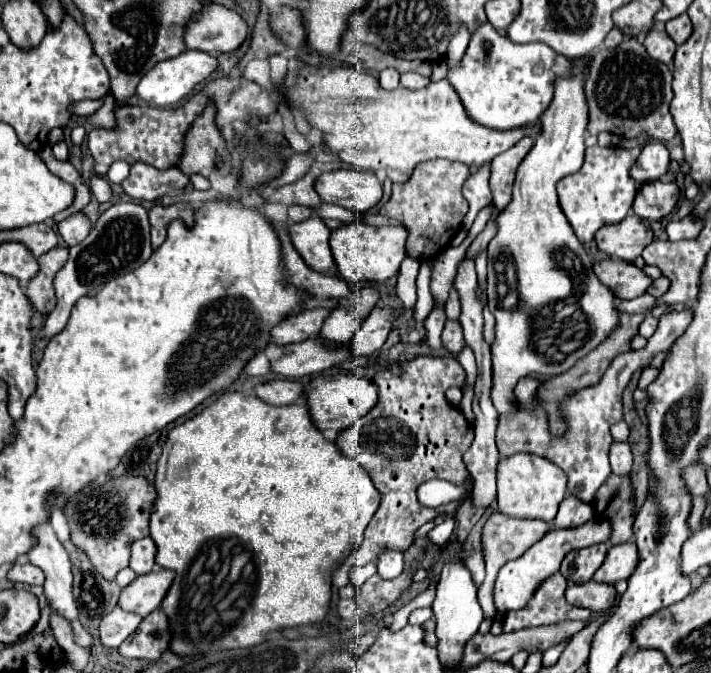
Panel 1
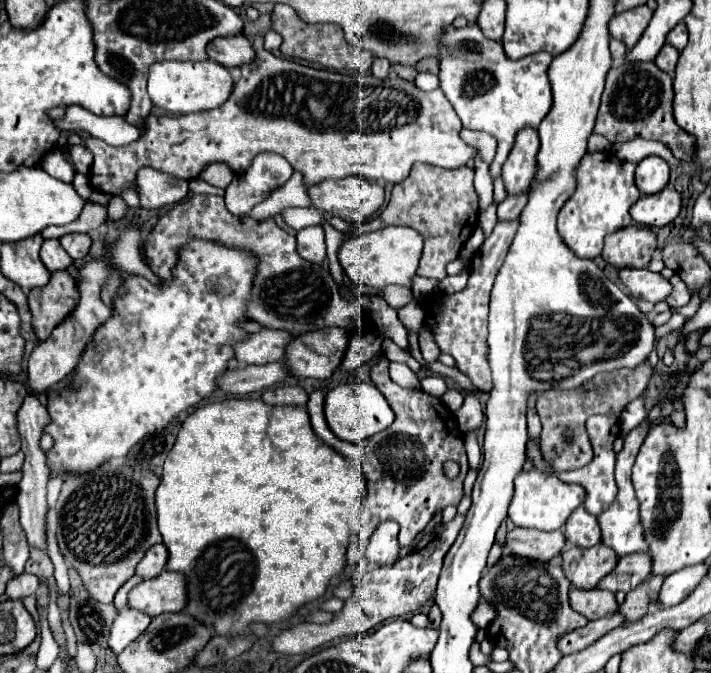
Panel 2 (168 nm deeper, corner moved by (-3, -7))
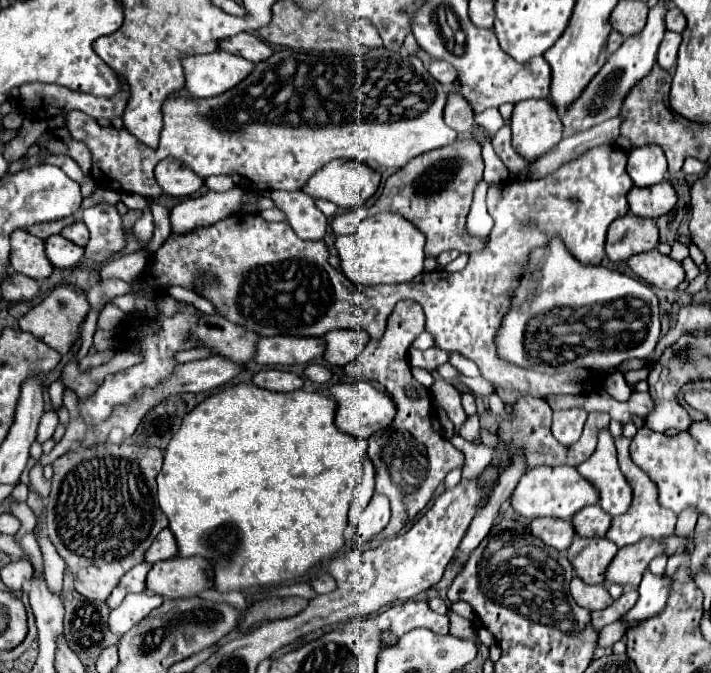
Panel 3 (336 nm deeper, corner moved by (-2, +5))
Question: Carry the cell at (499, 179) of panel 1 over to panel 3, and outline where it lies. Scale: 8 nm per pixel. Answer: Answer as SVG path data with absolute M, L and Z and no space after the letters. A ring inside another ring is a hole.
M549 98L523 100L515 104L511 116L513 148L527 160L547 154L563 138L563 124Z

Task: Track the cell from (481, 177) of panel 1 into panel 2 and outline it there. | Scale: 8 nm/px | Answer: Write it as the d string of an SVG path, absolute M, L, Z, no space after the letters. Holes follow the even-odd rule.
M478 24L460 30L448 26L444 44L440 44L440 88L454 106L464 128L488 132L496 138L498 150L490 164L492 180L500 176L502 164L514 148L516 134L524 128L536 128L550 110L550 64L552 54L548 52L536 52L520 60L508 58L502 44L488 40Z

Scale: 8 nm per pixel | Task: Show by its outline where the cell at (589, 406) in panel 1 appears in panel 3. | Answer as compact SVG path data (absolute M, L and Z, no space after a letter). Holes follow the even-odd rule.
M607 428L599 432L599 444L593 456L579 464L577 470L599 490L599 504L603 506L603 510L607 510L611 516L619 516L629 510L633 500L631 486L619 470L615 444Z

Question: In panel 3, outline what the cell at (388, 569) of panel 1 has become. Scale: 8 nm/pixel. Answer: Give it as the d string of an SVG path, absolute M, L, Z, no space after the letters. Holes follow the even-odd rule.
M373 494L369 506L363 510L361 520L357 524L357 534L363 540L369 540L371 536L379 534L387 526L389 516L391 516L389 500L383 494Z

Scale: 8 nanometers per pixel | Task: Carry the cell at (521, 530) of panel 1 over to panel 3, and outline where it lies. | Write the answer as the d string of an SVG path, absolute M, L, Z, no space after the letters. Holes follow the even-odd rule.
M535 518L529 524L531 532L539 536L547 546L557 550L567 550L575 540L575 528L567 520L559 518Z

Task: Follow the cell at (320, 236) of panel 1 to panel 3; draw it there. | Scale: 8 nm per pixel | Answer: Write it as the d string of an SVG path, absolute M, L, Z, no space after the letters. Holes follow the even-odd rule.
M269 190L263 196L271 198L275 206L287 216L287 222L295 230L295 234L303 240L321 240L325 236L327 218L315 206L315 200L301 192L285 192L285 190Z

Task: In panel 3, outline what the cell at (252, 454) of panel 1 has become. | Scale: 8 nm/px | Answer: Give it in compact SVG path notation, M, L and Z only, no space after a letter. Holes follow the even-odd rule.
M233 384L225 390L203 400L197 408L193 408L181 422L181 428L171 438L165 450L165 462L161 472L157 474L159 484L159 506L169 518L169 528L175 534L179 544L179 556L203 556L209 558L215 570L215 588L219 592L229 590L247 590L251 586L273 586L283 580L291 580L297 574L305 574L315 562L323 558L331 558L343 546L343 532L347 526L347 514L353 500L353 490L361 478L361 454L355 446L355 438L341 432L335 424L335 400L321 396L317 392L293 390L289 394L279 394L271 390L257 388L255 384Z

